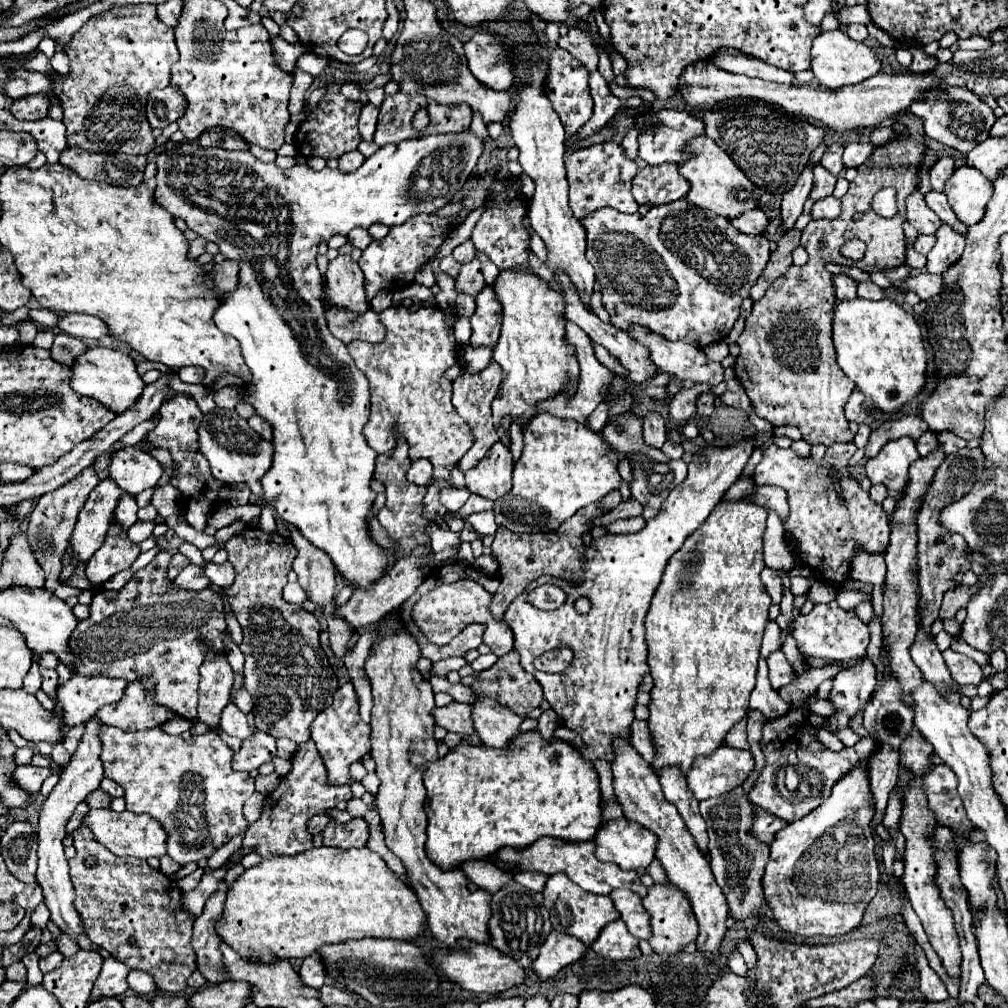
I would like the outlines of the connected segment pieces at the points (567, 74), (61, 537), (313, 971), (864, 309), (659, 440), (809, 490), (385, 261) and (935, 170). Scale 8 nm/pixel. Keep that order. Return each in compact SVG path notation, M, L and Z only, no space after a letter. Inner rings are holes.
M553 47L551 51L549 75L543 93L553 103L553 109L559 113L567 135L573 135L573 131L577 131L581 123L589 121L589 115L593 113L593 99L589 93L589 71L585 71L585 67L581 67L581 63L577 63L577 59L573 59L561 47Z
M85 467L85 471L81 471L75 479L71 479L63 487L51 491L47 495L41 495L37 499L37 505L35 505L33 513L29 515L29 529L27 529L29 545L33 547L33 553L35 553L37 563L45 571L45 587L51 593L55 593L57 597L61 597L61 599L67 599L71 595L77 595L77 593L73 593L73 589L69 585L61 583L61 579L59 579L59 575L61 575L61 555L63 555L63 551L67 547L67 541L69 541L69 537L73 533L77 515L79 515L81 507L85 505L85 499L97 487L99 481L101 479L93 471L93 467Z
M319 955L307 957L307 959L301 963L299 977L301 977L301 981L303 981L307 987L319 989L319 987L323 985L323 981L325 981L325 971L323 971L323 965L321 965L321 957L319 957Z
M845 299L833 307L833 345L837 365L857 385L857 389L875 401L881 411L897 411L911 401L925 383L927 353L921 341L921 329L911 313L891 299Z
M649 411L643 417L643 435L645 435L645 441L649 445L653 445L653 447L663 447L663 443L667 441L665 439L665 433L667 433L665 419L659 413Z
M772 443L763 454L762 461L752 475L757 485L779 485L789 495L789 519L783 523L797 539L797 555L803 563L815 569L815 575L825 583L843 583L849 577L851 557L857 547L863 547L869 553L885 551L889 543L889 517L885 515L879 503L869 499L869 493L859 487L847 469L847 461L855 455L857 445L835 443L827 449L823 467L817 467L813 459L801 459L791 448L782 449ZM831 467L837 469L843 485L845 505L837 497L831 485Z
M415 215L409 217L403 225L393 225L387 233L387 237L381 240L373 240L365 249L358 263L364 274L365 291L369 299L379 289L403 289L407 283L415 279L417 269L421 269L425 263L429 263L435 257L435 251L441 247L441 243L447 239L451 231L449 219L441 219L437 215ZM443 223L443 225L441 225Z
M941 157L933 167L931 167L931 185L935 191L943 191L945 179L953 173L953 159L951 157Z

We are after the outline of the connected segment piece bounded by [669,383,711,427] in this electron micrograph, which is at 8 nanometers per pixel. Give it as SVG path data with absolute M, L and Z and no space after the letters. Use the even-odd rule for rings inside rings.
M695 383L693 389L683 389L679 391L671 401L669 401L669 423L673 427L683 427L693 415L695 415L695 401L697 395L711 391L709 385L705 383Z

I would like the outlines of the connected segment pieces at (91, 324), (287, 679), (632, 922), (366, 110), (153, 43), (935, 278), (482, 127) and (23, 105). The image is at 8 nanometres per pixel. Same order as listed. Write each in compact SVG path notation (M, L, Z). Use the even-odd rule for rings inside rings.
M85 313L61 315L59 329L63 333L73 335L73 337L95 339L95 341L99 341L99 339L103 339L103 337L109 335L109 327L101 319L95 319L93 315L85 315Z
M247 527L243 533L233 535L225 543L225 549L229 553L229 563L235 569L235 583L225 587L223 593L243 629L243 643L239 647L245 655L245 689L251 693L255 703L253 713L257 729L273 735L275 739L287 737L297 745L305 743L311 739L311 723L317 713L329 707L333 701L337 677L333 675L329 659L321 649L317 617L305 617L303 607L285 603L281 597L281 589L287 585L287 573L297 557L297 549L293 547L291 539L279 533L265 533L259 527Z
M617 889L611 891L609 895L621 915L621 919L625 921L627 929L631 935L635 935L637 939L649 939L651 931L649 931L649 915L641 905L641 897L635 895L629 889Z
M371 103L363 105L361 109L361 119L359 119L359 133L365 141L373 141L373 135L375 135L375 125L377 125L377 115L379 115L379 109L373 107Z
M139 3L113 7L107 13L91 17L67 45L67 57L71 61L71 73L61 85L61 75L55 75L55 95L59 97L65 113L67 145L79 145L97 153L127 153L149 155L155 147L149 121L145 117L147 95L153 89L163 89L171 83L171 67L179 59L173 27L165 25L157 17L157 5Z
M917 273L903 279L905 291L915 291L921 299L929 299L941 291L941 275L933 273Z
M479 113L473 115L473 123L471 123L471 131L481 139L481 141L491 141L491 135L487 131L487 125L483 123L483 119L479 117Z
M43 93L19 97L13 103L13 115L17 115L17 119L41 119L41 115L47 115L47 109L49 99Z

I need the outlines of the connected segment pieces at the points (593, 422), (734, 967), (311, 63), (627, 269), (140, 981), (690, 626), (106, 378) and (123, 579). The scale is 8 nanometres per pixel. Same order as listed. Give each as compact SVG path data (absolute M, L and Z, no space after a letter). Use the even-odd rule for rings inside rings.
M609 401L601 403L601 405L597 407L597 411L593 411L593 415L589 417L587 427L589 427L589 429L593 429L593 431L601 431L601 427L605 425L605 421L607 421L607 417L609 417L609 409L611 409Z
M737 951L732 953L728 965L729 968L739 976L745 976L747 974L748 968L742 960L742 955Z
M309 51L303 53L303 55L299 57L299 61L297 61L297 69L305 71L305 73L309 73L309 75L313 75L313 77L319 77L321 71L325 69L325 65L327 65L325 59L321 59L321 57L317 57L317 55L309 53Z
M687 199L655 205L647 215L597 209L583 217L581 225L587 231L587 259L595 269L611 323L623 331L629 323L641 323L671 341L685 341L699 349L729 335L743 299L749 297L749 289L769 261L769 239L765 235L745 235L725 217L693 207Z
M131 971L129 973L129 987L143 995L143 997L151 997L157 993L157 983L155 983L155 977L145 973L145 971Z
M731 501L731 503L719 503L711 515L701 523L701 527L697 531L693 531L687 541L683 543L683 547L669 559L663 579L653 595L649 613L645 617L645 627L647 627L647 647L649 647L649 655L647 655L647 665L649 665L649 673L655 681L653 689L649 691L651 695L651 703L647 705L649 709L649 731L653 737L653 749L655 749L655 759L649 765L655 773L667 767L679 767L681 773L687 773L693 767L693 761L697 757L707 757L711 755L717 747L723 745L725 735L729 733L729 729L733 725L737 725L741 719L745 719L747 711L749 711L749 695L755 687L755 673L757 673L757 661L759 661L759 647L761 647L761 639L763 639L763 629L769 623L769 605L771 605L771 597L765 589L765 585L761 583L759 573L763 571L765 563L763 563L763 531L765 531L765 521L767 521L767 511L763 507L757 507L753 503L745 503L745 501Z
M99 345L91 347L89 351L85 351L85 355L81 355L81 359L77 359L77 367L73 367L73 375L71 375L73 391L97 399L101 405L105 405L117 415L131 409L137 403L145 385L147 383L137 373L137 365L129 355Z
M125 569L123 573L113 575L113 577L111 577L103 587L105 587L105 589L113 589L113 591L117 591L117 589L121 589L121 587L131 579L131 575L133 575L133 573L131 573L129 569Z

